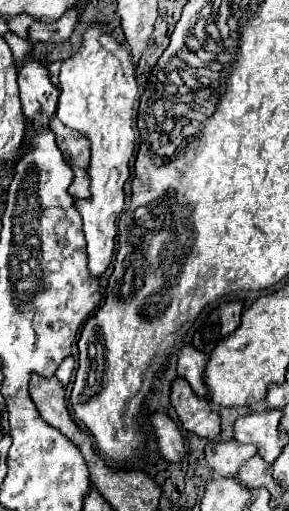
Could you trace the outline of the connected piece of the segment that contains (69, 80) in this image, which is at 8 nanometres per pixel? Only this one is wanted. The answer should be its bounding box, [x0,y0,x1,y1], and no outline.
[56,23,138,275]

